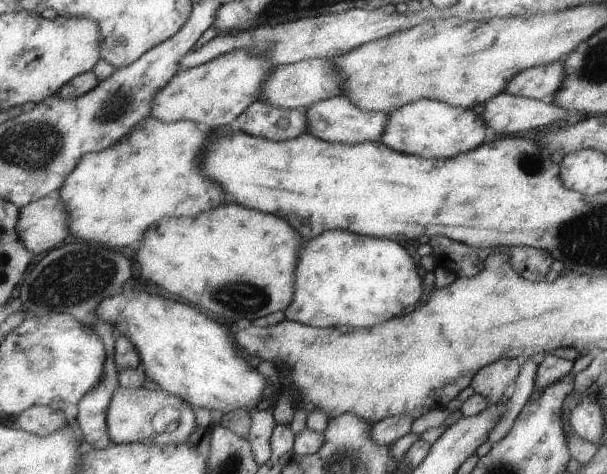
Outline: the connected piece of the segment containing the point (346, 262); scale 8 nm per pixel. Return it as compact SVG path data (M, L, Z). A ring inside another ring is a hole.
M339 230L323 232L321 236L305 242L299 252L294 273L295 297L285 310L287 320L297 320L311 326L353 326L356 330L382 324L387 318L399 316L407 306L415 308L421 302L423 284L415 266L415 260L399 242L387 238L367 238Z

